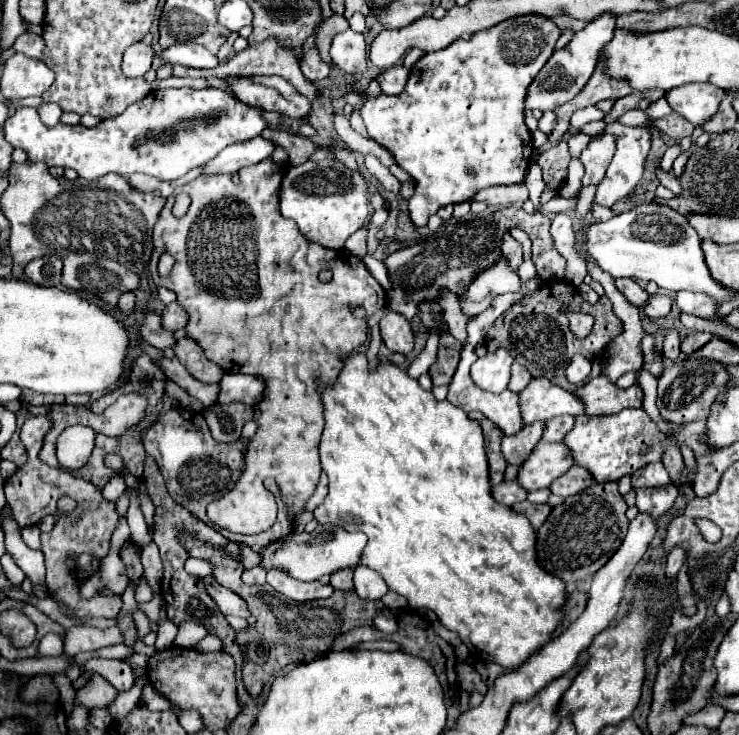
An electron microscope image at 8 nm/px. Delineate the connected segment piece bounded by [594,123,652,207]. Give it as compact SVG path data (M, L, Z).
M612 123L612 125L608 125L606 131L616 135L616 155L614 155L614 159L612 159L608 171L606 171L606 179L602 179L602 183L597 186L594 200L604 207L612 207L618 199L626 197L636 187L636 183L640 181L642 171L644 171L644 159L650 151L652 127L650 125L626 127L622 123Z

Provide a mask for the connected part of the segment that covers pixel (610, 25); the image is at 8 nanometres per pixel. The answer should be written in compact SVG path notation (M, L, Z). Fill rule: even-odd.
M600 15L594 21L590 21L582 31L574 33L572 41L566 47L562 47L560 51L556 51L546 61L546 65L540 69L540 73L528 87L528 97L524 99L524 109L526 111L534 111L534 109L554 111L556 107L560 107L566 101L570 101L572 97L576 97L580 93L580 89L588 83L590 75L594 73L598 55L604 49L606 41L610 41L612 37L614 37L614 15Z

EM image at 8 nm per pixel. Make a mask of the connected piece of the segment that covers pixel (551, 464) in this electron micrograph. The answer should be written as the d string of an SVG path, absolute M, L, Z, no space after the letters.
M540 441L524 461L518 473L518 483L528 491L550 487L550 483L564 475L572 465L572 453L568 453L564 443Z

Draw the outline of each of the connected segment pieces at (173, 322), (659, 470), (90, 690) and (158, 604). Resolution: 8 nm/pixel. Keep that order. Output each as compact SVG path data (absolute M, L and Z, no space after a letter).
M174 301L174 303L170 303L170 305L164 307L162 325L164 325L166 329L178 331L178 329L186 327L186 323L188 323L188 313L184 311L184 307L182 307L178 301Z
M652 463L652 465L646 465L644 469L636 471L632 475L632 487L634 489L640 489L640 487L664 487L664 485L670 485L670 475L668 471L664 469L662 463Z
M92 675L92 681L76 693L76 701L84 707L108 707L118 697L118 691L100 675Z
M153 597L149 602L138 604L138 610L143 611L152 623L167 618L165 605L161 597Z

